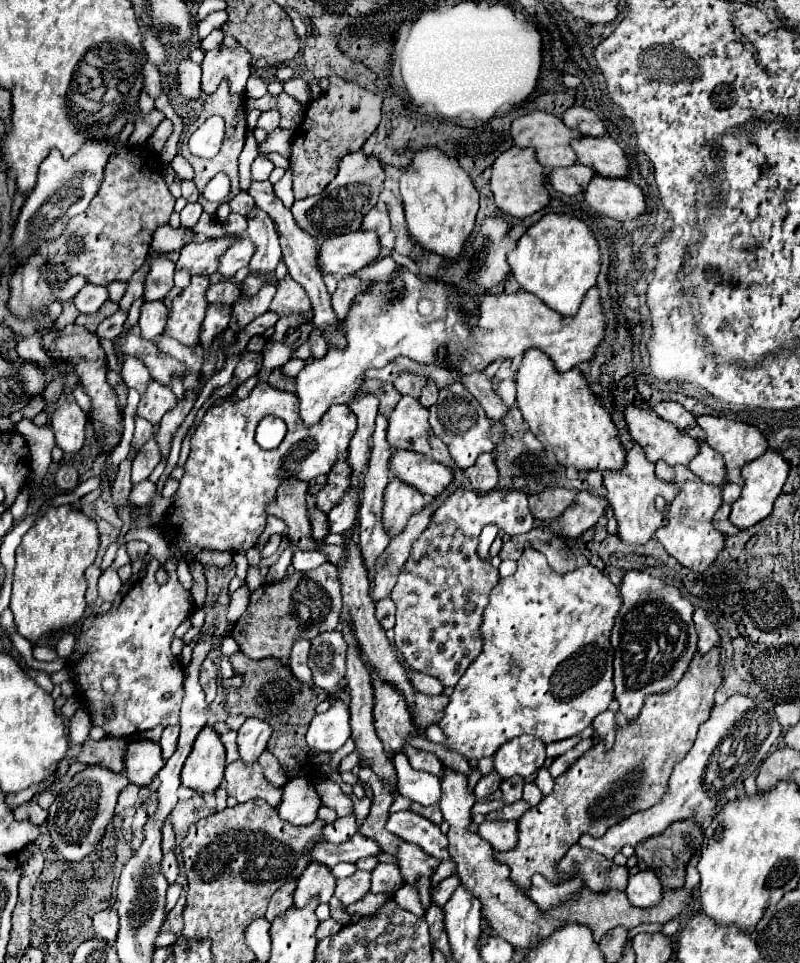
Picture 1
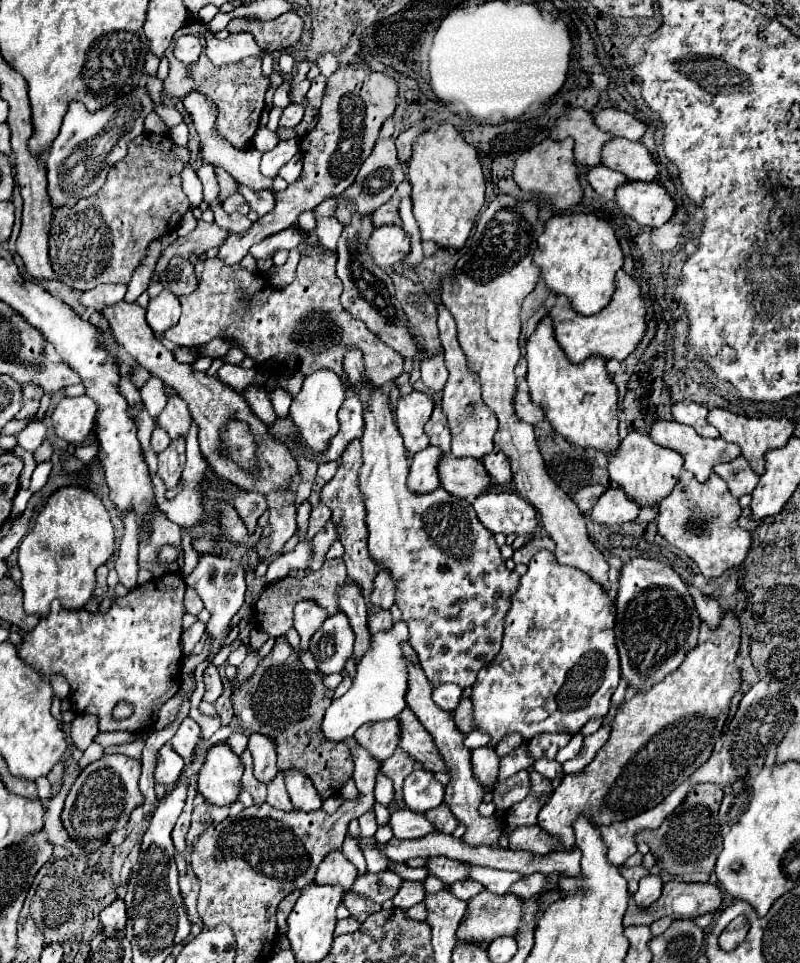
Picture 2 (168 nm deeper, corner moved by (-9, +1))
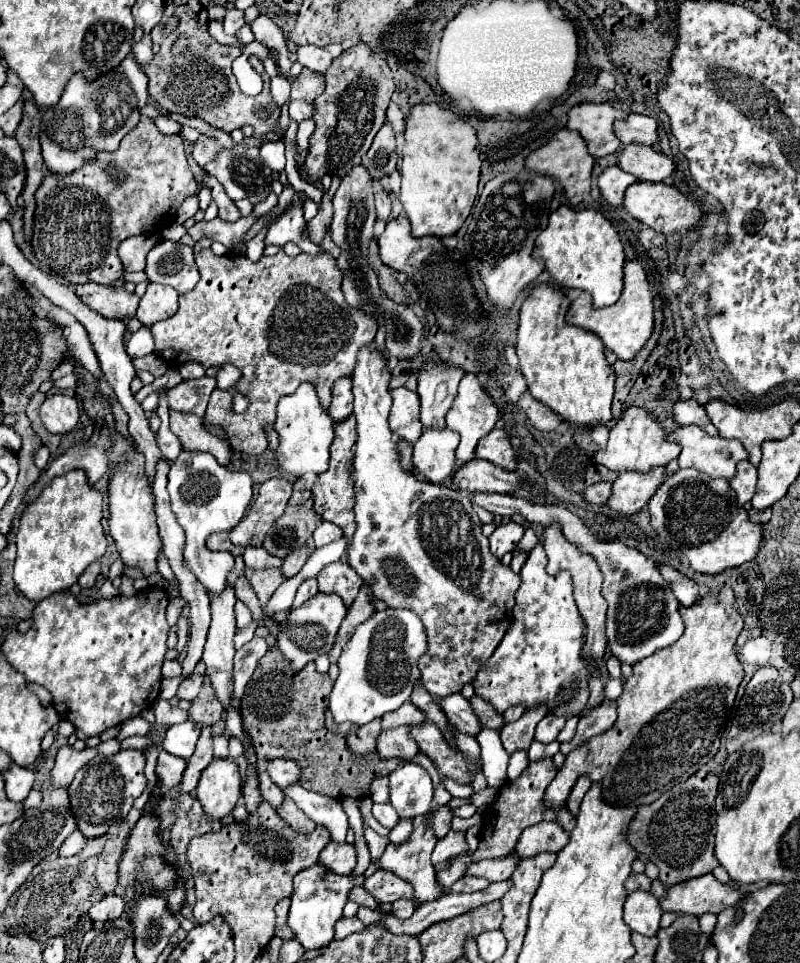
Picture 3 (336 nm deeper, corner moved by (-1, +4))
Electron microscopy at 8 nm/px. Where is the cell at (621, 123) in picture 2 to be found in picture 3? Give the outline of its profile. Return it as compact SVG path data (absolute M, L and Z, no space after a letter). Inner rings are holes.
M631 114L627 120L617 122L615 132L617 132L623 146L627 146L627 144L653 146L653 144L659 142L657 120L643 116L643 114Z

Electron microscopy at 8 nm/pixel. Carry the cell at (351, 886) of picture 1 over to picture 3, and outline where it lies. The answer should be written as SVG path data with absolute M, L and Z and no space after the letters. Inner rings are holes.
M377 870L373 876L365 878L365 890L373 894L377 902L395 902L395 900L411 900L415 908L419 908L419 902L415 900L415 890L411 884L407 884L403 878L395 876L387 870Z

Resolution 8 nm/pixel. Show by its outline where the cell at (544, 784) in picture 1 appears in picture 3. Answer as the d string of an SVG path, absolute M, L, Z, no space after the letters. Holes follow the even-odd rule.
M533 740L533 744L529 746L529 760L531 760L531 762L537 762L537 760L543 760L543 758L549 758L549 756L553 756L557 750L559 750L559 742L543 744L543 742L539 742L539 740Z

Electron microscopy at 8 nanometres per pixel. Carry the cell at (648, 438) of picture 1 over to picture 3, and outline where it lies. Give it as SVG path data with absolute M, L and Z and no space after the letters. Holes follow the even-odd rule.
M683 426L669 432L669 440L681 444L679 466L695 468L713 478L731 480L737 472L737 462L747 460L747 452L739 440L709 436L699 426Z

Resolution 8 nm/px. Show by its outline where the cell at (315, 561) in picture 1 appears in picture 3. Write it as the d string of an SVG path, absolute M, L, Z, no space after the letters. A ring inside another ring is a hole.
M321 522L313 532L313 540L315 540L317 548L321 548L333 540L339 540L341 536L343 536L343 530L331 522Z

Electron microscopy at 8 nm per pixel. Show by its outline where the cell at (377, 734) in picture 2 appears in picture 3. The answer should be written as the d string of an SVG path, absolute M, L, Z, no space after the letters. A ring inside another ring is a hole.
M407 702L401 708L397 708L395 712L387 712L387 716L381 718L383 728L415 726L415 724L423 724L423 722L427 722L427 716L423 716L423 712L419 708L415 708L413 702Z

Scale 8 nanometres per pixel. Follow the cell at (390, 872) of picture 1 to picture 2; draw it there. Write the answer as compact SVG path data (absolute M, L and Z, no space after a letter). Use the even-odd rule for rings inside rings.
M403 881L397 895L393 897L393 905L399 909L409 909L417 903L421 903L425 897L425 889L423 883L419 881Z

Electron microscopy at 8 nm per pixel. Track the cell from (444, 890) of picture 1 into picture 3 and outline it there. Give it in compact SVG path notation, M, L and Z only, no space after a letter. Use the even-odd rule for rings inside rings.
M463 876L459 878L453 886L451 892L477 892L477 890L485 890L491 882L483 880L483 878L475 878L475 876Z

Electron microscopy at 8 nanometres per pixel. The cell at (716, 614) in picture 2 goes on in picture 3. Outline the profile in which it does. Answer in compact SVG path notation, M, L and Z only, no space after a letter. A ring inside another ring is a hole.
M657 562L657 568L659 568L661 576L667 580L667 584L671 586L671 590L673 590L675 598L679 600L679 604L691 606L691 604L697 602L699 586L697 586L691 578L687 578L687 576L681 574L679 570L675 570L675 568L667 566L667 564L661 564L661 562Z

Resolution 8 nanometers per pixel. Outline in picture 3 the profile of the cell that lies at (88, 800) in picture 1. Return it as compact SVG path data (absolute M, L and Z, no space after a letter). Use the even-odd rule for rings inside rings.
M121 750L115 756L95 756L89 764L85 764L75 780L69 786L71 812L77 818L77 828L87 838L97 838L109 832L109 828L121 822L133 806L133 800L143 794L147 788L147 778L143 774L145 756L141 750Z

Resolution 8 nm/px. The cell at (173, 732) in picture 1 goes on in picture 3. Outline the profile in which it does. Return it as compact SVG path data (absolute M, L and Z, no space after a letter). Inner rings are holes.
M189 720L183 724L175 724L165 734L163 750L167 750L173 756L179 756L183 760L189 760L191 754L195 752L199 734L201 734L201 724L195 724Z

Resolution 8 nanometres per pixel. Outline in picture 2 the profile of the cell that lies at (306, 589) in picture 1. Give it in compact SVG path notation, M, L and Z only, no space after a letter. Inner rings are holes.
M331 559L325 561L319 571L307 571L299 577L285 577L279 581L273 581L267 585L267 589L261 593L259 601L255 603L255 621L261 631L265 631L269 637L281 637L285 635L293 625L293 607L301 599L313 599L313 603L319 603L329 615L339 613L339 587L347 583L345 563L343 559Z

